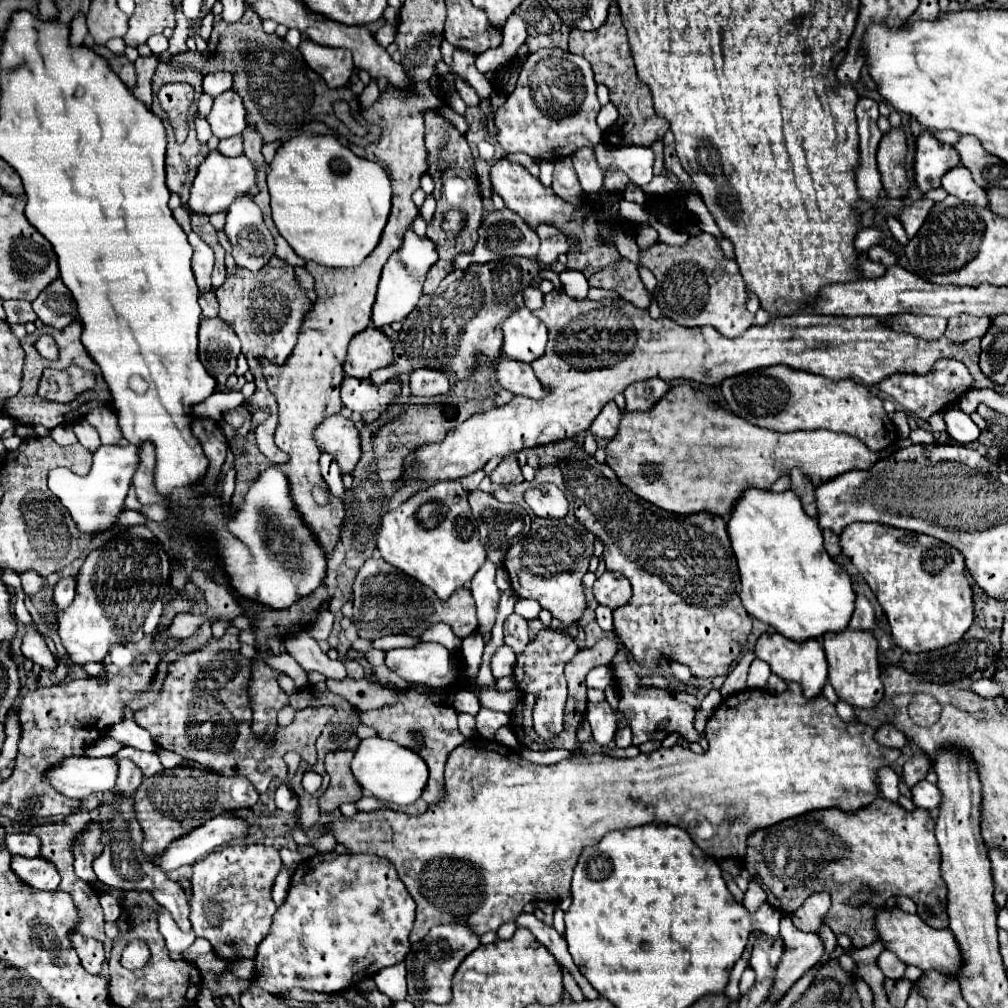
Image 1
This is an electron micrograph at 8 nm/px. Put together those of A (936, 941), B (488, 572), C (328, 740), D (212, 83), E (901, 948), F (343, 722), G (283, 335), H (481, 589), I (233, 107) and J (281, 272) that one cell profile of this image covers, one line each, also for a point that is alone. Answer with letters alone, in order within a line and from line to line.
A E
B H
C F
D
G J
I

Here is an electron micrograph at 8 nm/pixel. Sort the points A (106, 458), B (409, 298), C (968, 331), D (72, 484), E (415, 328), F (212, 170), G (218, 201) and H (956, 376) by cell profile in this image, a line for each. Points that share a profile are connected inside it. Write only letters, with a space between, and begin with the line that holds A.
A D
B
C
E
F G
H

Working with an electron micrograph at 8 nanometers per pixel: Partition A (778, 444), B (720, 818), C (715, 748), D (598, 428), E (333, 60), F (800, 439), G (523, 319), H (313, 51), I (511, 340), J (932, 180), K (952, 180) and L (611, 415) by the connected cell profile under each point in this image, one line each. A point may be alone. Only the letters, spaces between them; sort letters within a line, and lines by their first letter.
A F
B C
D L
E H
G I
J
K

